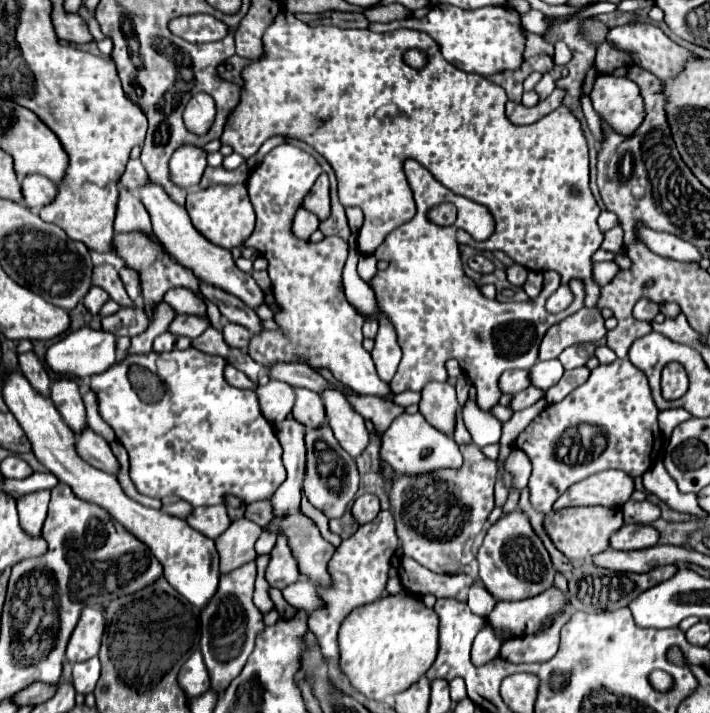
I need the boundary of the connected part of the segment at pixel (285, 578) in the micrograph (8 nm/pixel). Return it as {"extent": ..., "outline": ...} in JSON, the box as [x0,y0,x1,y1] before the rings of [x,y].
{"extent":[265,536,299,590],"outline":[[[285,536],[277,538],[277,544],[271,552],[271,562],[269,562],[267,572],[265,572],[265,578],[273,588],[279,588],[279,590],[283,590],[285,586],[299,580],[299,570],[297,570],[295,558],[291,556],[291,550],[287,546]]]}

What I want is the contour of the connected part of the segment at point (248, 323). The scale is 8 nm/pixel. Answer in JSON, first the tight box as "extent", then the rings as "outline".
{"extent":[201,284,263,336],"outline":[[[201,284],[201,292],[207,300],[211,300],[221,316],[233,324],[239,324],[239,326],[245,326],[253,336],[261,334],[263,332],[263,324],[261,324],[261,318],[255,314],[255,310],[251,310],[249,306],[245,306],[239,298],[219,290],[219,288],[213,288],[213,286],[207,286],[207,284]]]}

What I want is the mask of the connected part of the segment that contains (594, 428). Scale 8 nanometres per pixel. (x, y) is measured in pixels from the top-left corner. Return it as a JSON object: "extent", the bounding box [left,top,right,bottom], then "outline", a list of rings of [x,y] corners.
{"extent":[515,358,663,514],"outline":[[[619,358],[613,364],[599,364],[595,370],[591,370],[591,376],[583,386],[575,388],[561,402],[547,406],[533,420],[533,424],[529,424],[529,428],[525,428],[525,432],[521,432],[521,436],[517,436],[515,440],[515,448],[523,450],[533,464],[533,472],[529,478],[531,506],[537,512],[549,514],[555,500],[571,484],[609,468],[623,470],[633,478],[647,472],[653,466],[663,444],[663,436],[657,426],[657,414],[659,410],[653,402],[647,378],[639,368],[635,368],[629,360],[619,360]]]}

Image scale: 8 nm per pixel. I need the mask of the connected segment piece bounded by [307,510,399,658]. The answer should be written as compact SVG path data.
M381 510L373 522L359 526L359 530L351 538L343 540L341 546L335 550L335 554L329 562L333 586L327 590L319 590L321 598L325 600L325 608L315 610L313 614L309 614L309 620L307 620L309 630L317 636L319 644L321 644L321 652L325 658L337 658L339 656L337 630L339 630L343 618L353 608L359 608L363 604L373 602L385 590L389 562L391 562L391 556L395 554L397 546L399 546L399 540L395 534L393 516L389 510Z

